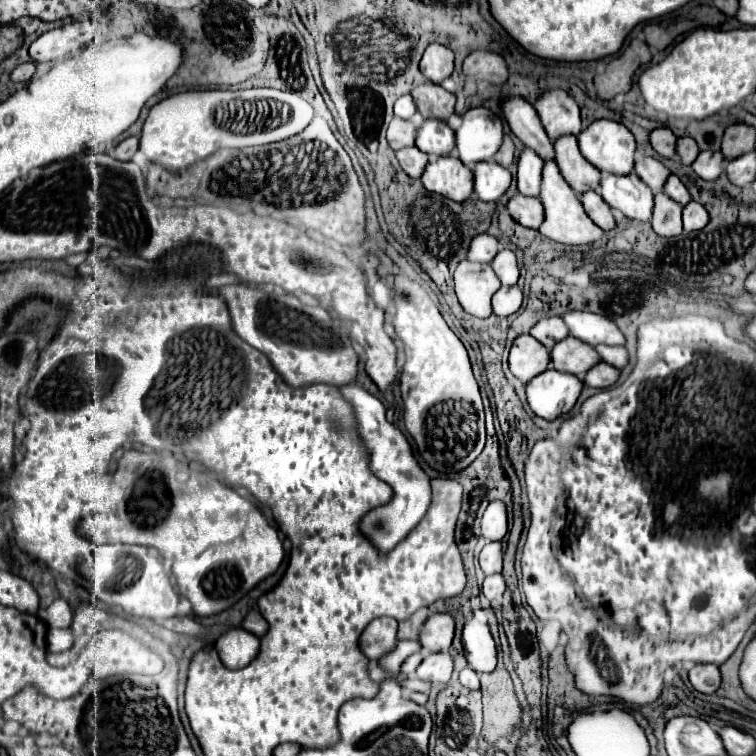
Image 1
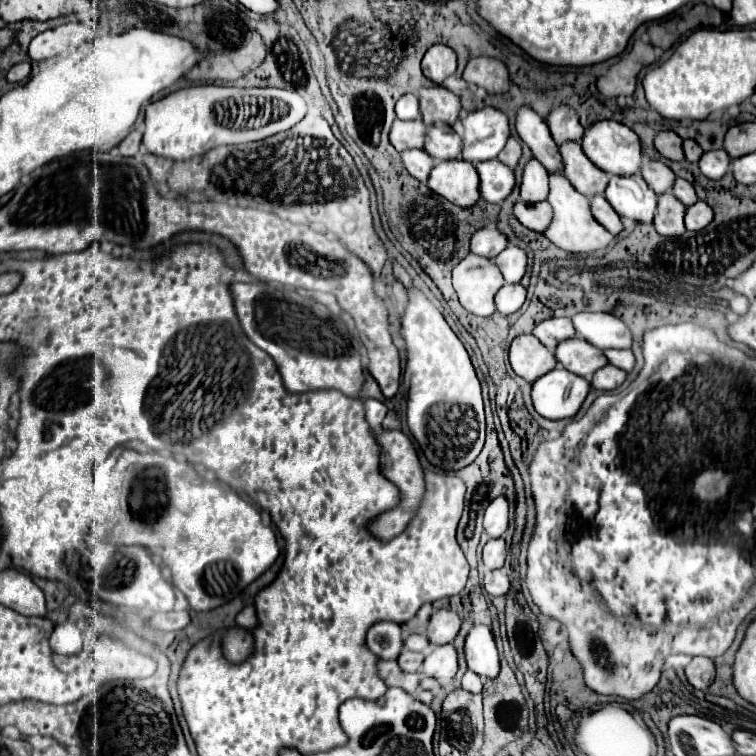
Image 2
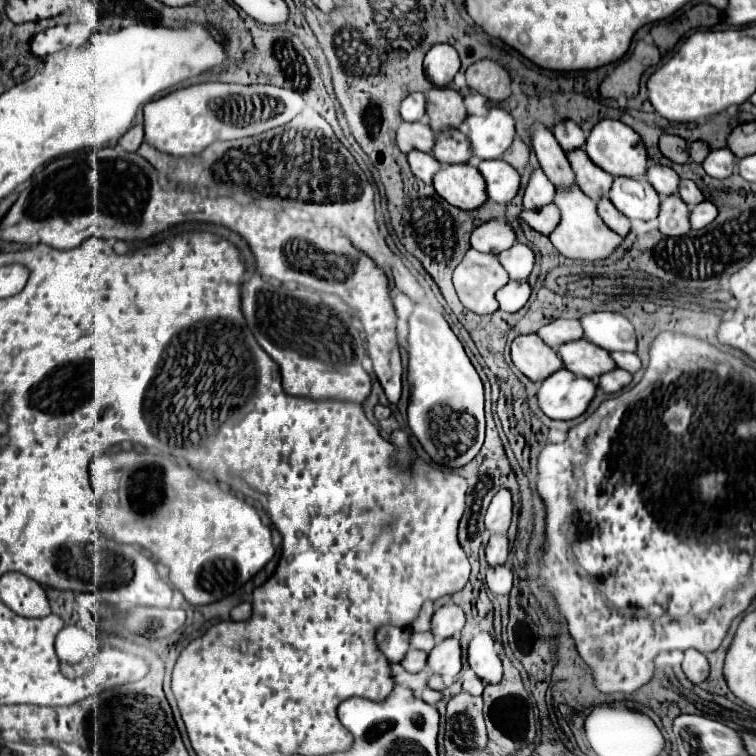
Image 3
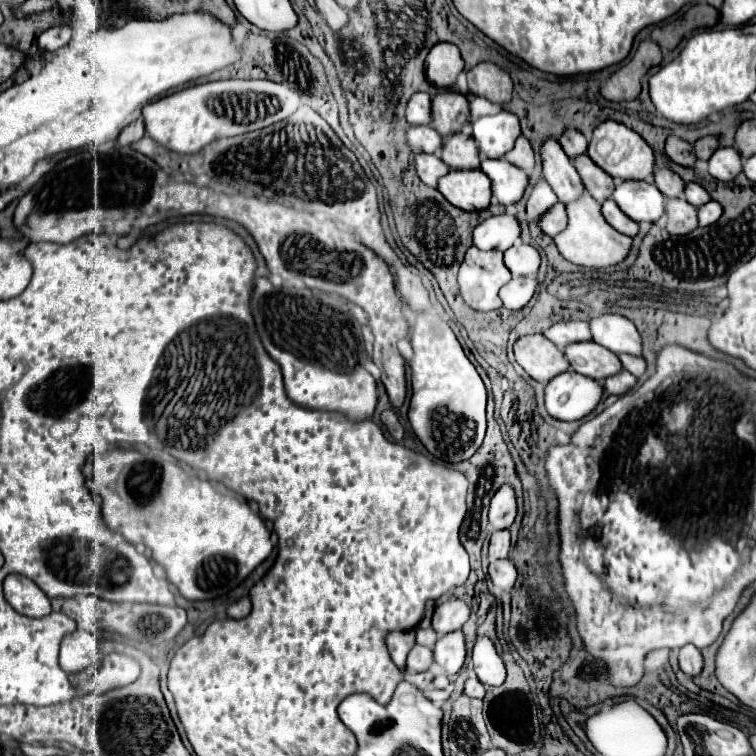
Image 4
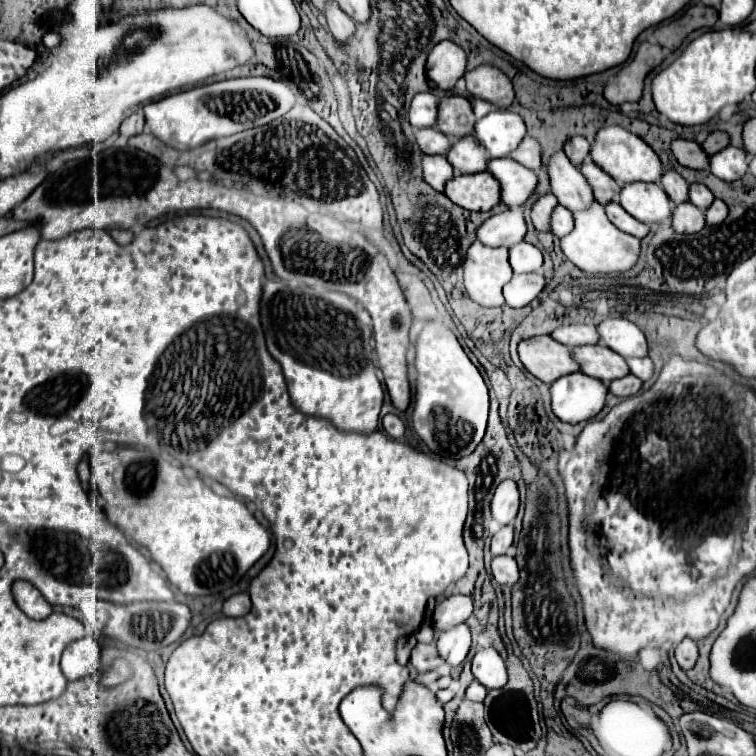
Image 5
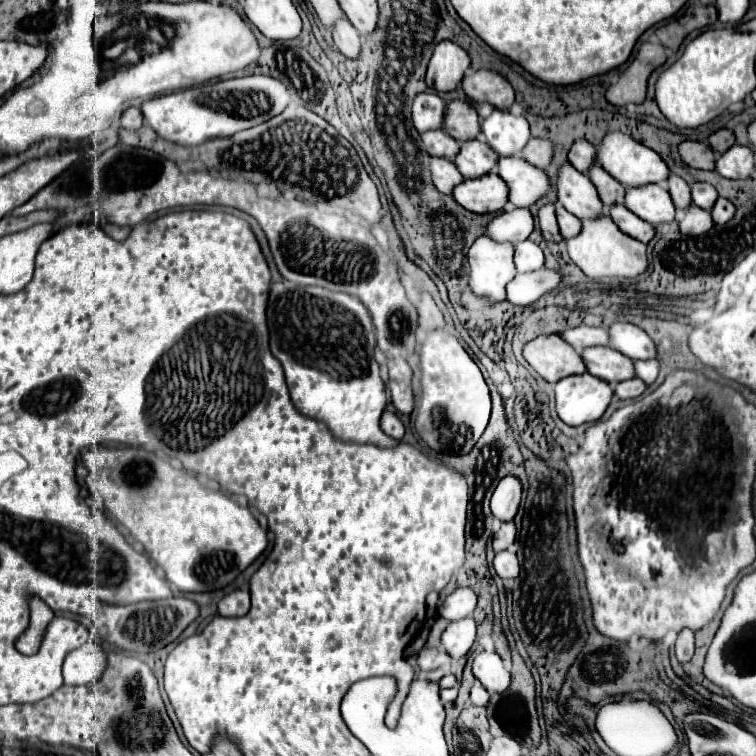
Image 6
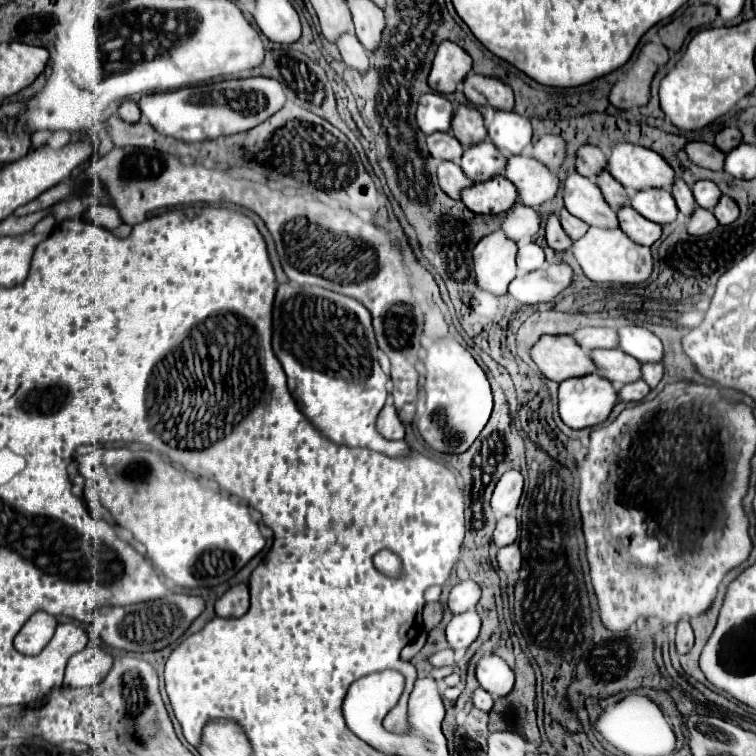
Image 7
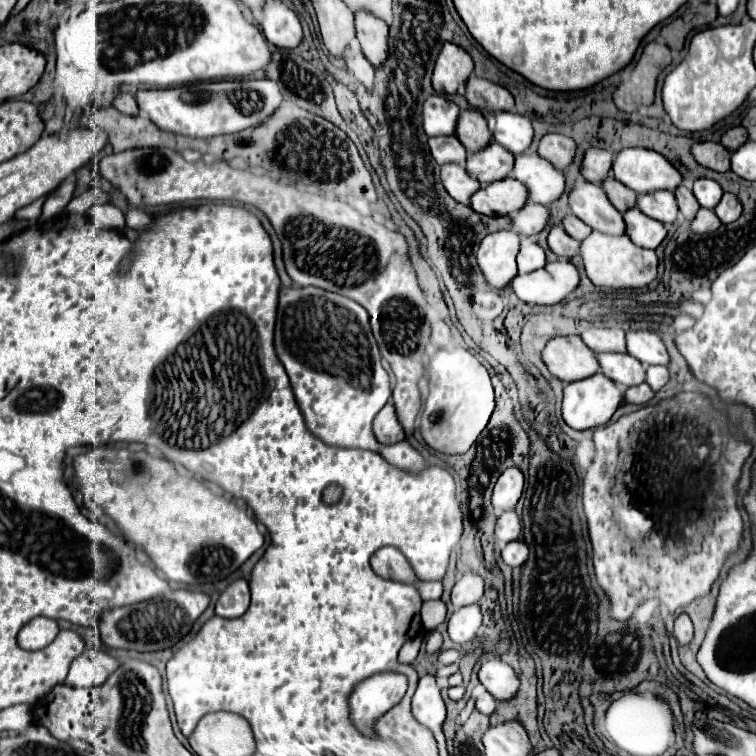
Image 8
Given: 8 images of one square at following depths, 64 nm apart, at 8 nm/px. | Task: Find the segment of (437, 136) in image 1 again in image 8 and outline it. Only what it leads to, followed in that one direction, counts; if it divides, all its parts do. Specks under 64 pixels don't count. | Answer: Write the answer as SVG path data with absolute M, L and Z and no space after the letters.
M490 142L486 148L478 152L470 152L466 158L466 172L474 178L478 178L480 184L490 184L494 180L502 180L512 170L514 156L504 152L500 144Z

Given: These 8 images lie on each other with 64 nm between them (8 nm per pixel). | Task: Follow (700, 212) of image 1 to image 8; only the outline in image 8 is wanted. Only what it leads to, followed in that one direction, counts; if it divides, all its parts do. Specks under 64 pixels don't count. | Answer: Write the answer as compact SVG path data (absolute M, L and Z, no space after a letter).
M724 194L720 204L714 208L714 212L716 212L716 216L720 218L722 224L730 224L730 222L738 220L738 216L742 212L742 204L740 204L740 200L736 196Z

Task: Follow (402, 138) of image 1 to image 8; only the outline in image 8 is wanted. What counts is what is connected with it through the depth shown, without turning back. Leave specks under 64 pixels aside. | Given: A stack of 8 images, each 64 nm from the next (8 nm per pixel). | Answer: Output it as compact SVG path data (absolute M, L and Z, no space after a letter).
M432 136L428 138L430 152L438 164L464 164L466 148L458 142L456 136Z

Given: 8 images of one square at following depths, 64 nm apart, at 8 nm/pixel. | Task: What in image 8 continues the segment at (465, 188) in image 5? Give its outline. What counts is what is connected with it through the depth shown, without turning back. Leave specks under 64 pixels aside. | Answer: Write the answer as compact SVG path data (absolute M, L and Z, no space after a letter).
M504 178L486 184L470 196L470 208L486 216L494 214L502 216L516 212L524 206L524 202L526 202L526 188L514 178Z

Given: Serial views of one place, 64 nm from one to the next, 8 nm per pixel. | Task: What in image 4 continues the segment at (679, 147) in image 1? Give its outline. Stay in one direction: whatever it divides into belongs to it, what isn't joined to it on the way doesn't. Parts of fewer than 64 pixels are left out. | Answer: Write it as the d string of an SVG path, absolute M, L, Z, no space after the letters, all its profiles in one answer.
M706 136L694 142L694 154L698 160L708 160L716 148L718 148L718 140L714 136Z

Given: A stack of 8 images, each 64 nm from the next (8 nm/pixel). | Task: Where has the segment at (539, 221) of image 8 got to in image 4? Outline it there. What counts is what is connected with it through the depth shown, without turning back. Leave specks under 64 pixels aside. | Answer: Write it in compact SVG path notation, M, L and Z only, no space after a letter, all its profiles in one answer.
M512 214L492 216L474 228L474 246L480 250L508 250L520 238L518 220Z

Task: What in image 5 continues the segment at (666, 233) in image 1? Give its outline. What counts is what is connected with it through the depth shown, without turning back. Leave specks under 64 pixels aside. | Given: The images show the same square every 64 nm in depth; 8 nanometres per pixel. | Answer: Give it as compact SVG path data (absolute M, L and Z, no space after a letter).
M690 202L672 206L672 230L678 234L694 234L704 228L704 214Z

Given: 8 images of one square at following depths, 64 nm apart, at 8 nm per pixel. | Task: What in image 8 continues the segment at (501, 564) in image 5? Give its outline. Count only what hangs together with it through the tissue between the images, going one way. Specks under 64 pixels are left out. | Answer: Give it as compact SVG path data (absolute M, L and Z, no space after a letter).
M514 540L500 554L502 554L504 564L508 564L510 568L520 568L524 560L528 558L528 548L522 544L522 540Z

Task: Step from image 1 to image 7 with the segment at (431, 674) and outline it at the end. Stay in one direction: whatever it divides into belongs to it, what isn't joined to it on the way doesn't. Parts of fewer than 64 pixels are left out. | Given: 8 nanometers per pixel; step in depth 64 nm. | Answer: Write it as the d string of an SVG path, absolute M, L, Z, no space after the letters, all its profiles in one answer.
M476 610L464 612L460 616L452 616L446 626L446 642L456 654L464 654L466 648L478 638L480 632L480 618Z

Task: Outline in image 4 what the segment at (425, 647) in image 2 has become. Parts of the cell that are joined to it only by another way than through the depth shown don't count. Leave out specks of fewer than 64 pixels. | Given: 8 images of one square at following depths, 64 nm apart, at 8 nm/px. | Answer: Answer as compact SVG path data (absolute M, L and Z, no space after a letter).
M418 628L418 630L416 630L416 644L434 648L436 640L438 640L438 634L436 634L432 628L428 628L428 630L420 630L420 628Z

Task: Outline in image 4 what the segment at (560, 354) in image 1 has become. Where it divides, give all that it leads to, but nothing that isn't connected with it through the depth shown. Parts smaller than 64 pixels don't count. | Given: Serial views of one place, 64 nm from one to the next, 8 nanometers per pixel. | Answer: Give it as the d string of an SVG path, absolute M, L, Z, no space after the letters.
M576 342L564 348L564 356L570 370L602 382L604 376L612 376L622 370L618 356L594 342Z

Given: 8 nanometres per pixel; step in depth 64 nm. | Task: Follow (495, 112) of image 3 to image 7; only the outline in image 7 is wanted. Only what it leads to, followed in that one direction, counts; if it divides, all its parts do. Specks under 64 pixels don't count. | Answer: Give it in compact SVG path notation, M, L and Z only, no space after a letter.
M496 110L494 120L488 124L488 140L504 154L520 154L532 140L532 128L528 118L516 114L516 112L504 112L504 110Z

